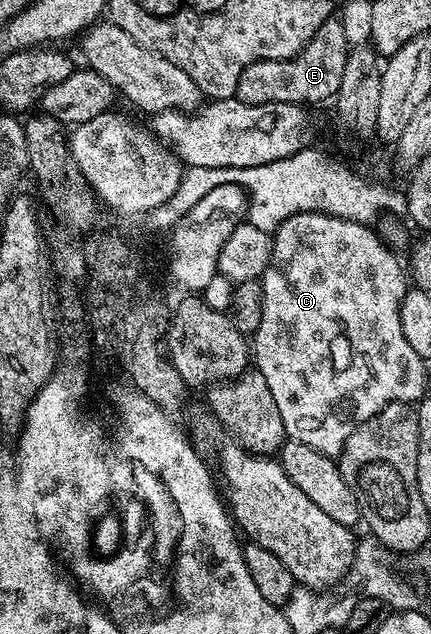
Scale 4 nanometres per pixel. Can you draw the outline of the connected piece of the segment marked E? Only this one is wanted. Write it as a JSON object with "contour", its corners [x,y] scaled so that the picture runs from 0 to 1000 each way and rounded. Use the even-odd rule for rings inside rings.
{"contour":[[[766,28],[687,88],[671,95],[601,95],[566,107],[552,123],[545,156],[573,164],[673,161],[698,167],[768,159],[784,136],[794,136],[794,115],[803,110],[810,80],[787,30]]]}

